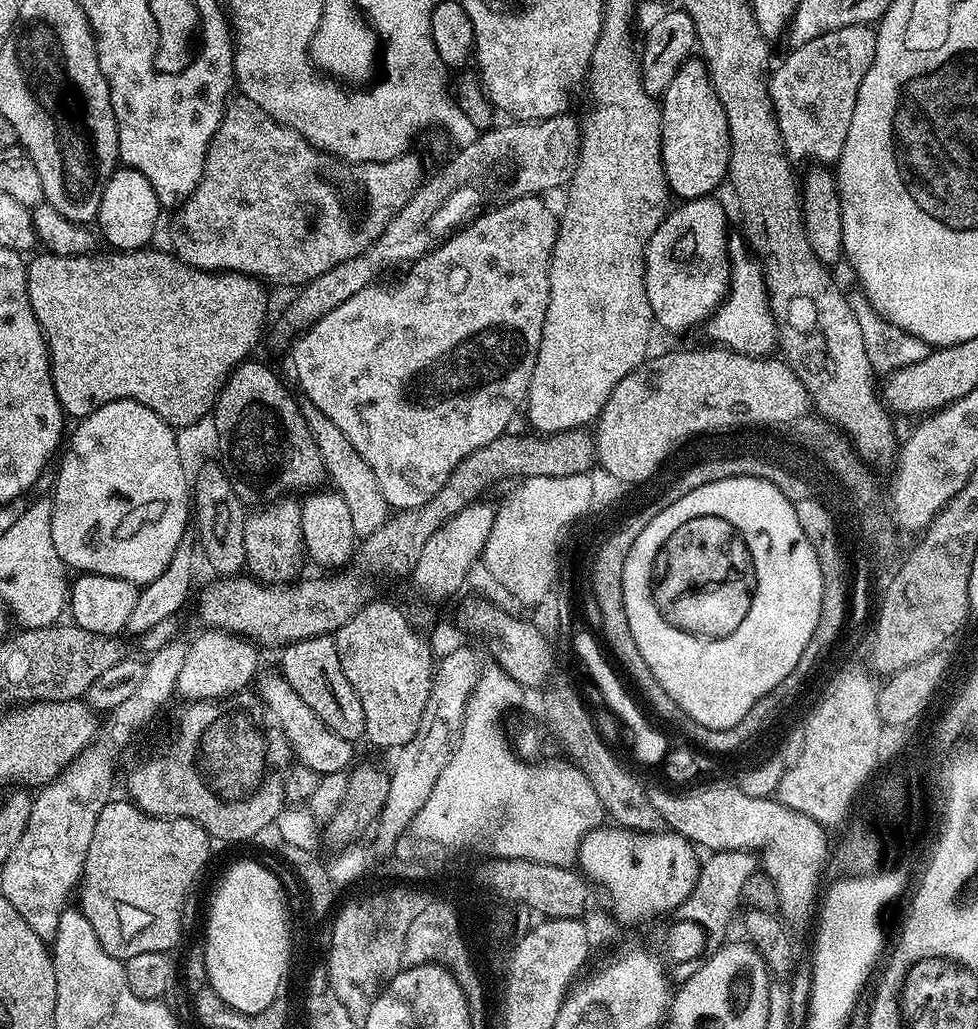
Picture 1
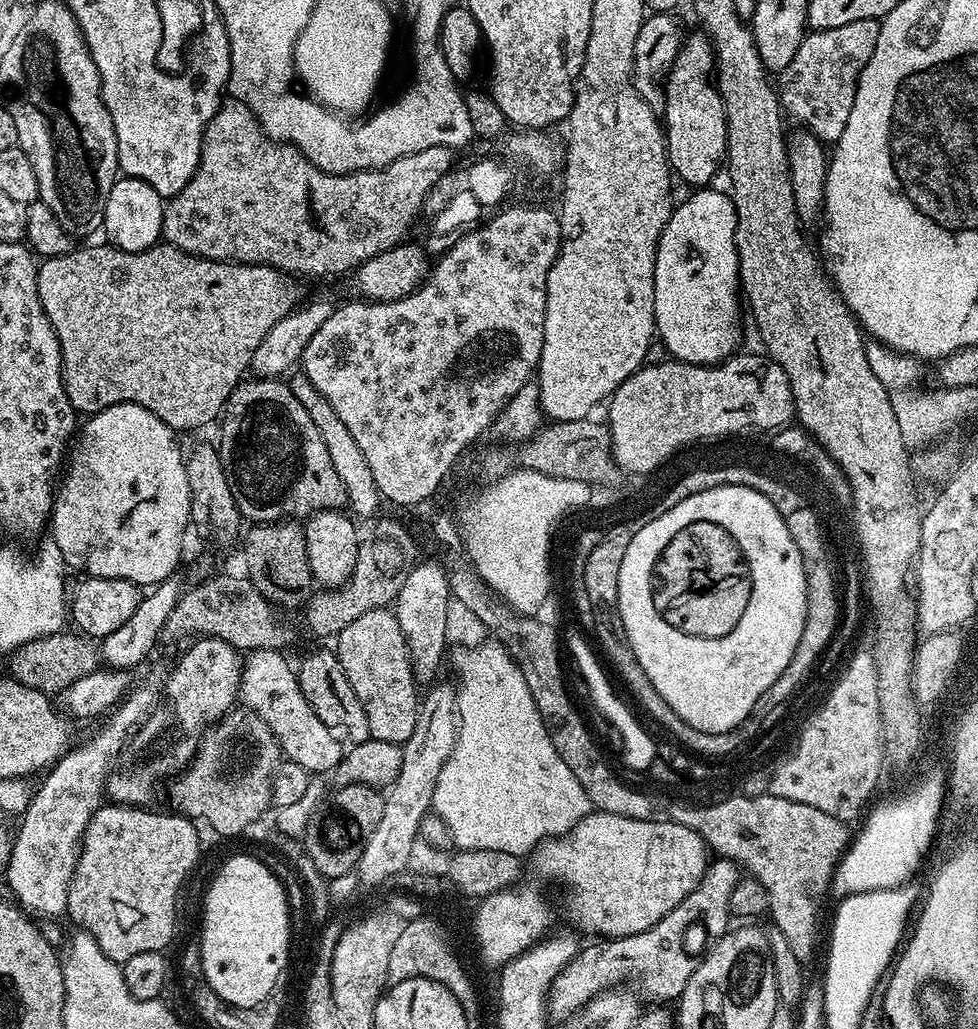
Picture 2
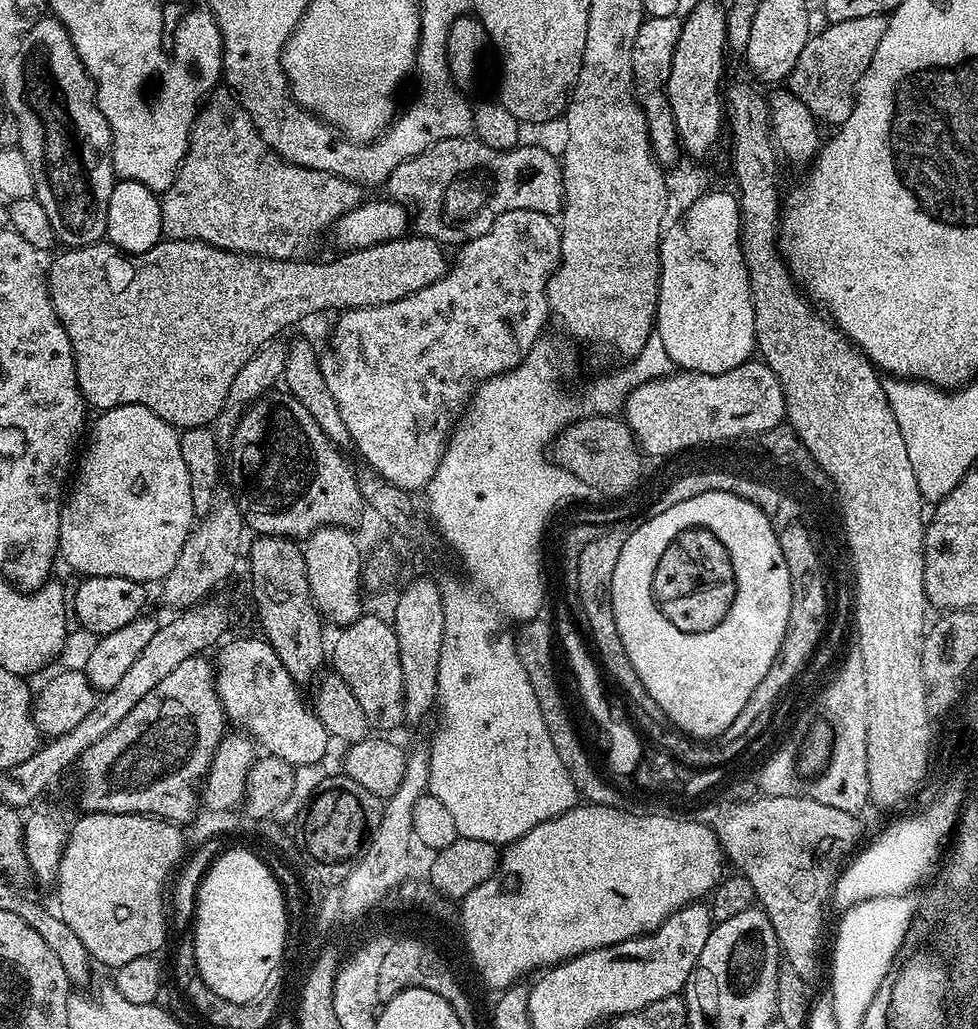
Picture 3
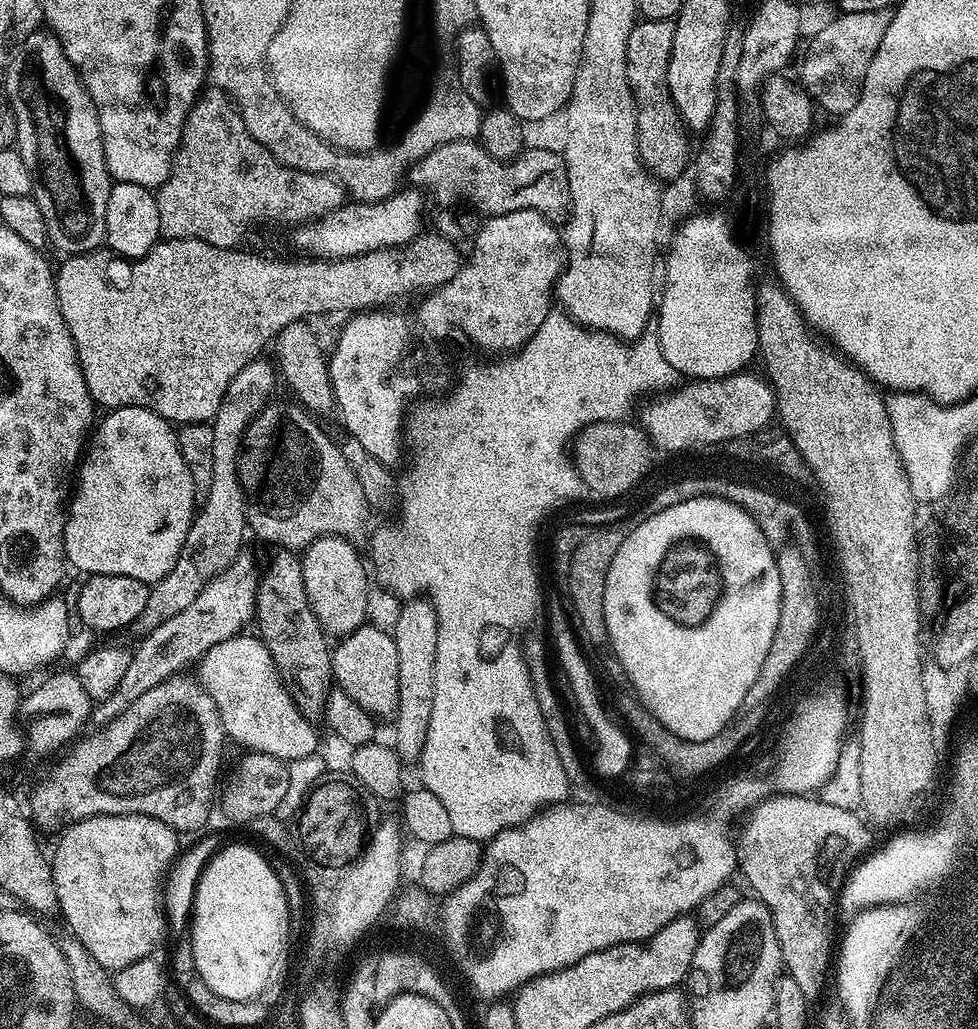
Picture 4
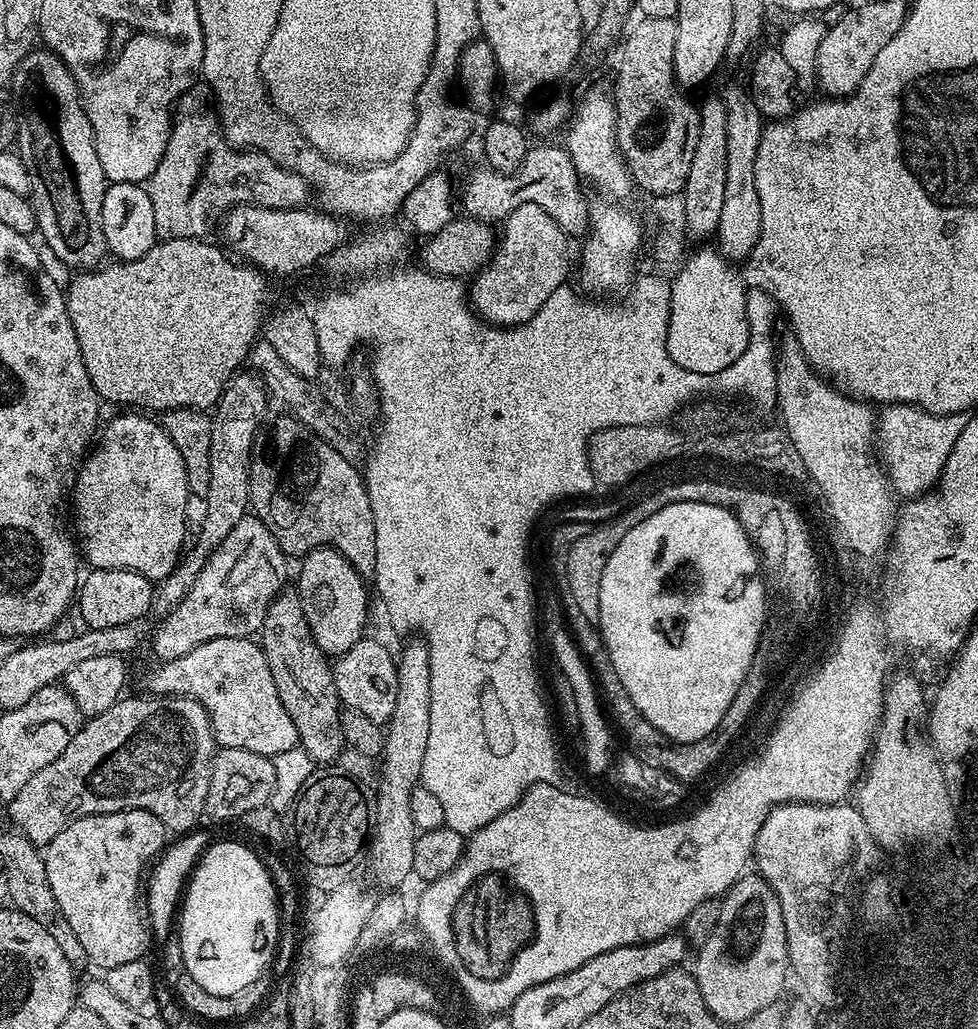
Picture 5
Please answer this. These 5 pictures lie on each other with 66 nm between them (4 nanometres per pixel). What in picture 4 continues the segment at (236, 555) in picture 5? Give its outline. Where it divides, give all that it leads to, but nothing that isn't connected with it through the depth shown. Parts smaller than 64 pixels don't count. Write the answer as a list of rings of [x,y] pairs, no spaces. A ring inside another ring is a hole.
[[[240,554],[224,572],[219,572],[211,582],[182,610],[182,614],[174,614],[167,622],[162,622],[158,630],[143,637],[140,644],[130,652],[130,666],[126,666],[126,674],[122,682],[118,682],[118,690],[110,694],[110,698],[99,701],[92,709],[90,717],[93,725],[108,724],[118,713],[126,710],[134,698],[146,694],[146,690],[154,690],[171,676],[183,673],[187,664],[195,665],[203,660],[204,653],[209,652],[218,642],[226,642],[230,638],[241,635],[247,624],[253,623],[256,615],[256,587],[260,585],[261,573],[256,572],[252,560],[246,554]]]

